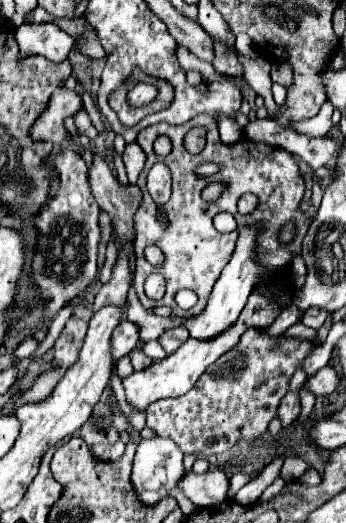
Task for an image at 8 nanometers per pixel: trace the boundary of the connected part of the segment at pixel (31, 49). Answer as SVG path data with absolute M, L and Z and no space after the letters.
M53 22L21 24L17 28L17 42L21 56L41 54L53 62L65 60L73 46L73 38Z

